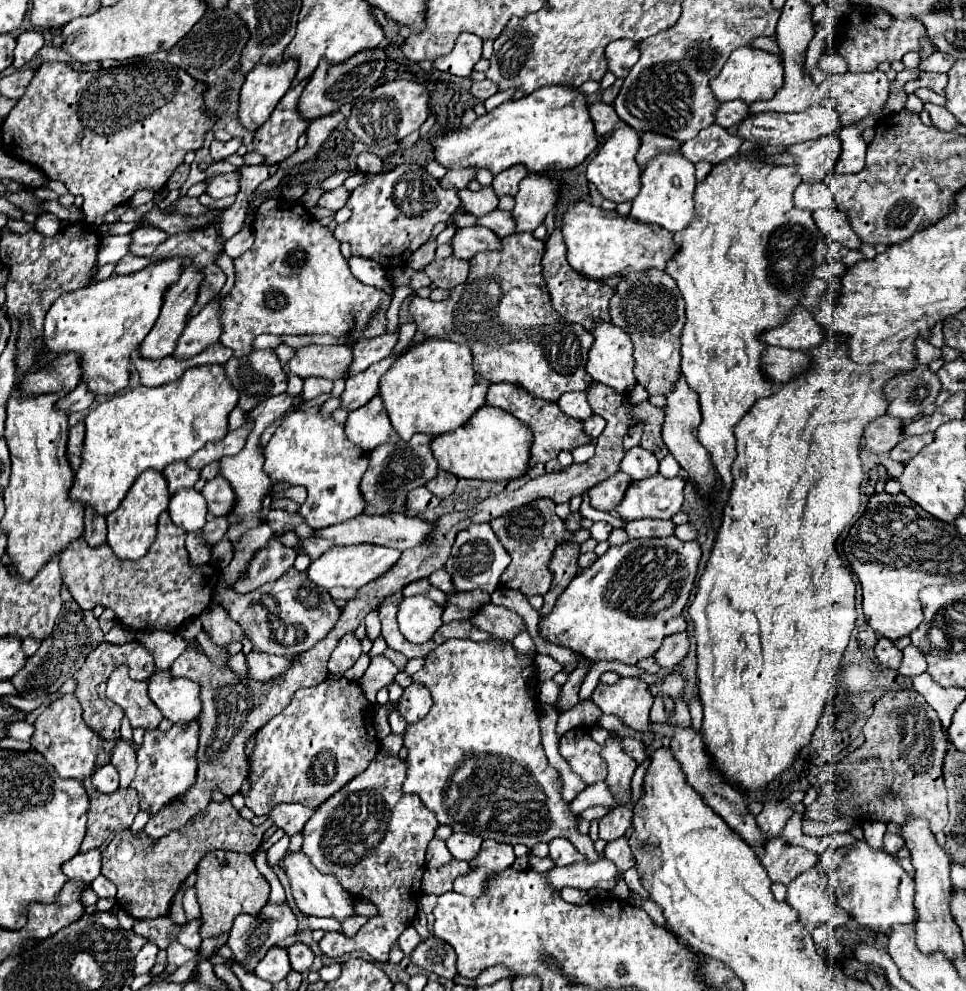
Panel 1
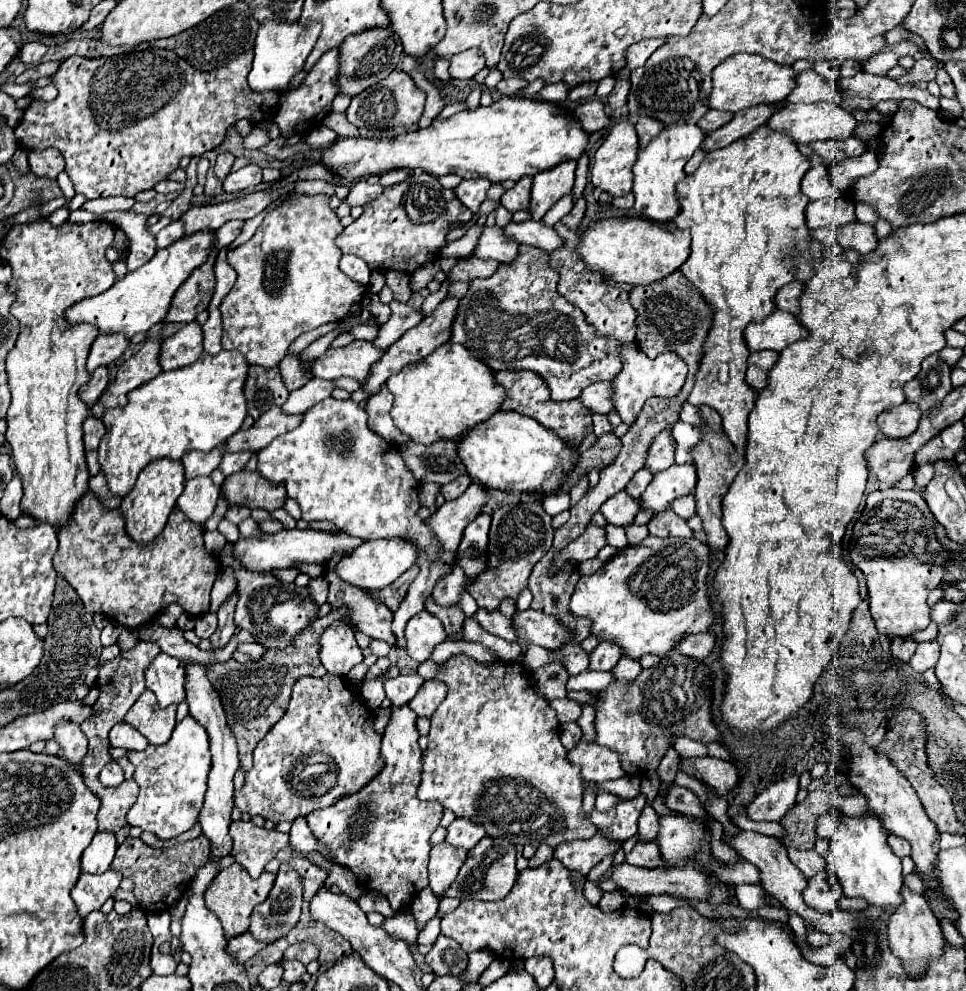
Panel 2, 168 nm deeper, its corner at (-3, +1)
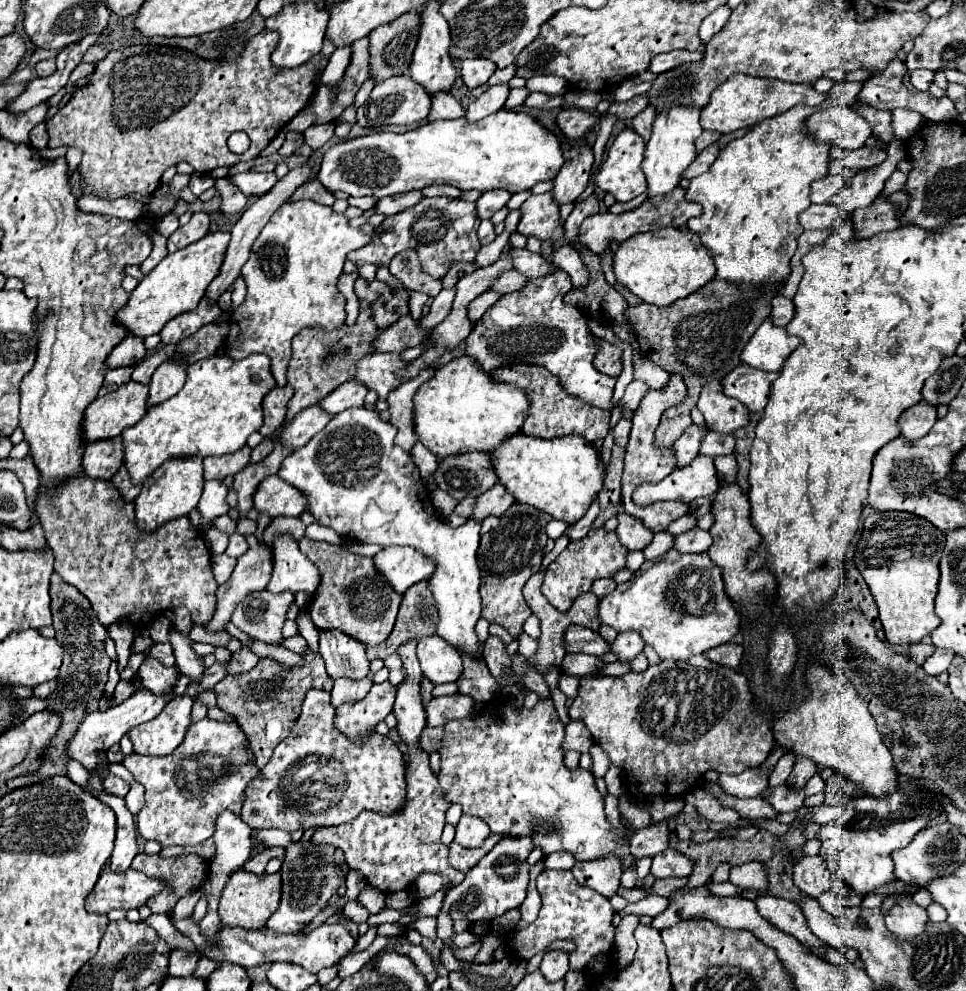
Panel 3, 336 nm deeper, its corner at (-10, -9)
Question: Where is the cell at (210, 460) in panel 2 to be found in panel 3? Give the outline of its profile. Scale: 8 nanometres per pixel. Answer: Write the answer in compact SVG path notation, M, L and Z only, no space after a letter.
M244 446L234 454L224 456L208 456L204 458L204 478L206 480L224 480L226 476L234 476L240 468L250 464L250 448Z

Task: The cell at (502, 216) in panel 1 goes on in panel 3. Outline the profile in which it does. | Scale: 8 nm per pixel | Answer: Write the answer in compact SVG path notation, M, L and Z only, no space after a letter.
M564 246L560 250L552 252L552 260L570 276L572 286L586 286L588 284L588 268L582 262L580 254L572 246Z

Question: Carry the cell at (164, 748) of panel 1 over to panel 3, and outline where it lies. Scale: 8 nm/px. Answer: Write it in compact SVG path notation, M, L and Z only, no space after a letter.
M204 718L190 726L186 740L168 756L126 756L124 766L146 790L146 804L136 822L140 836L156 840L162 846L198 844L214 834L220 812L230 810L240 816L244 788L248 788L256 772L260 772L254 760L246 756L248 746L250 742L236 722Z

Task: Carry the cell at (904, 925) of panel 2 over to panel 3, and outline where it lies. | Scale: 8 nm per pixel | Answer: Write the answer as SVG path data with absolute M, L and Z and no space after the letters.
M908 896L904 900L898 900L892 906L892 910L888 910L884 914L884 920L886 920L886 928L892 934L896 934L902 940L908 940L908 938L914 938L924 932L924 926L928 922L928 914L924 908L914 904L912 898Z

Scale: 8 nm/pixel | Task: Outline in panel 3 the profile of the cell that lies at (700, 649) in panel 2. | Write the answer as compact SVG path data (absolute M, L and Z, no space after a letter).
M728 642L724 646L716 646L710 652L706 652L706 658L710 658L716 664L728 666L728 668L738 668L740 658L742 658L742 646Z

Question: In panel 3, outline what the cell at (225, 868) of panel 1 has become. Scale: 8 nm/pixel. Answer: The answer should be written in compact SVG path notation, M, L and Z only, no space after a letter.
M240 868L228 878L228 882L222 890L222 896L218 902L218 914L220 914L222 924L226 924L226 926L260 930L260 928L264 928L268 918L278 910L278 902L280 902L280 876L278 874L256 876L256 874Z

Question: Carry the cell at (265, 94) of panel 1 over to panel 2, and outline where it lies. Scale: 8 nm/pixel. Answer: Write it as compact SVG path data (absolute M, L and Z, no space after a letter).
M263 22L257 40L255 40L255 58L253 58L253 70L249 72L249 86L253 92L275 92L283 94L289 90L291 80L303 70L305 60L309 52L313 50L317 38L319 38L321 26L315 24L309 30L303 30L299 24L279 24L279 22Z

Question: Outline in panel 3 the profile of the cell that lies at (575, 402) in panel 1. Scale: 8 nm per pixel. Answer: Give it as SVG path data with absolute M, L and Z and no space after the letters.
M632 380L632 382L626 386L626 392L624 392L622 402L624 402L630 410L636 410L648 390L650 390L650 388L648 388L646 384L642 384L642 380Z

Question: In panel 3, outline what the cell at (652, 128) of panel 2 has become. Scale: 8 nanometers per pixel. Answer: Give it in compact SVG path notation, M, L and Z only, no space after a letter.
M648 104L648 106L646 106L640 114L636 114L634 120L632 120L634 130L636 130L644 140L648 140L648 136L650 136L650 128L652 128L652 124L654 124L654 118L656 118L656 110Z

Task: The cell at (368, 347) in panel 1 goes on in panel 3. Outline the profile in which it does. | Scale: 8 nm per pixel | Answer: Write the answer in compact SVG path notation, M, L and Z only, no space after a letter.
M444 288L444 290L434 298L428 316L424 316L418 324L420 324L422 328L434 328L434 326L438 326L438 324L448 316L448 312L450 312L450 308L452 308L452 302L454 302L454 296L456 296L456 288L450 288L450 290Z

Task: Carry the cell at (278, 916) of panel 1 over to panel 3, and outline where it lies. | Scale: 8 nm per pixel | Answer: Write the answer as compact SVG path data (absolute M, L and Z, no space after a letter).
M290 842L286 848L286 858L280 868L282 876L282 900L280 908L270 916L266 930L272 932L298 932L304 926L310 924L310 920L326 908L330 898L336 894L336 888L340 888L340 880L344 880L344 874L338 870L338 864L332 860L334 846L320 846L308 842Z

